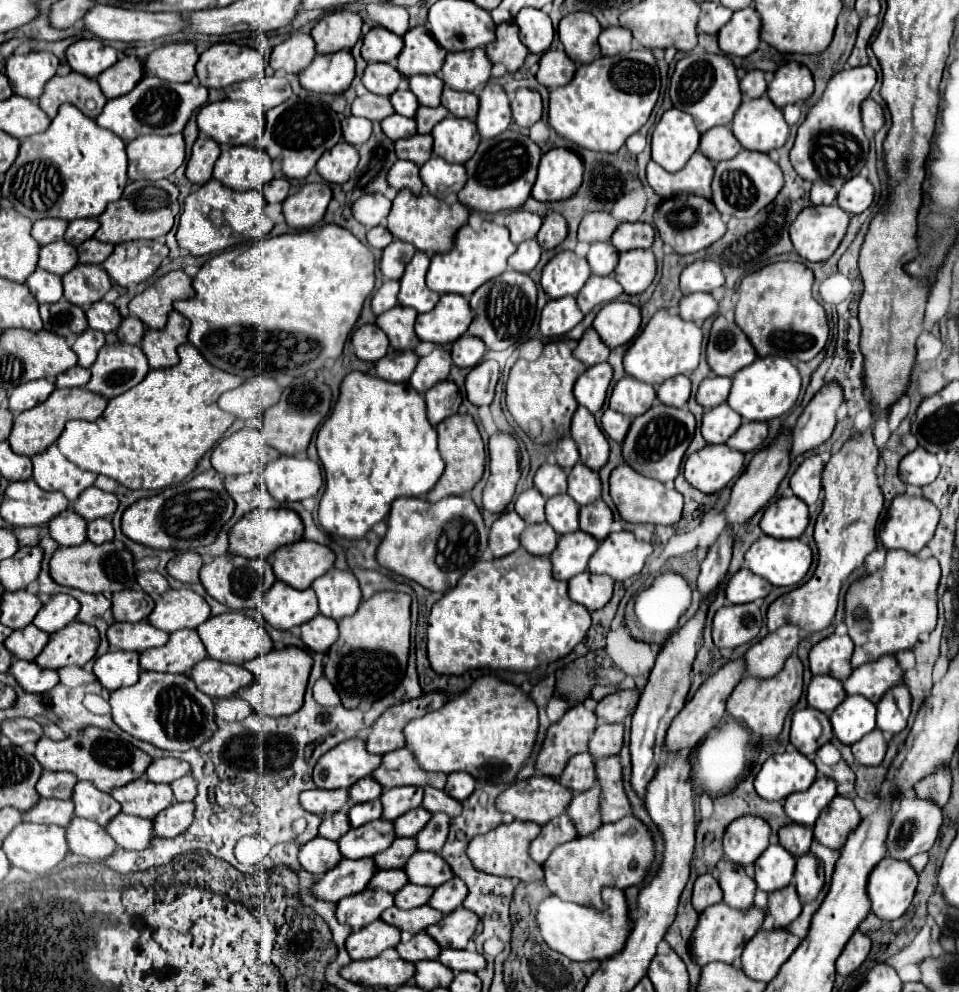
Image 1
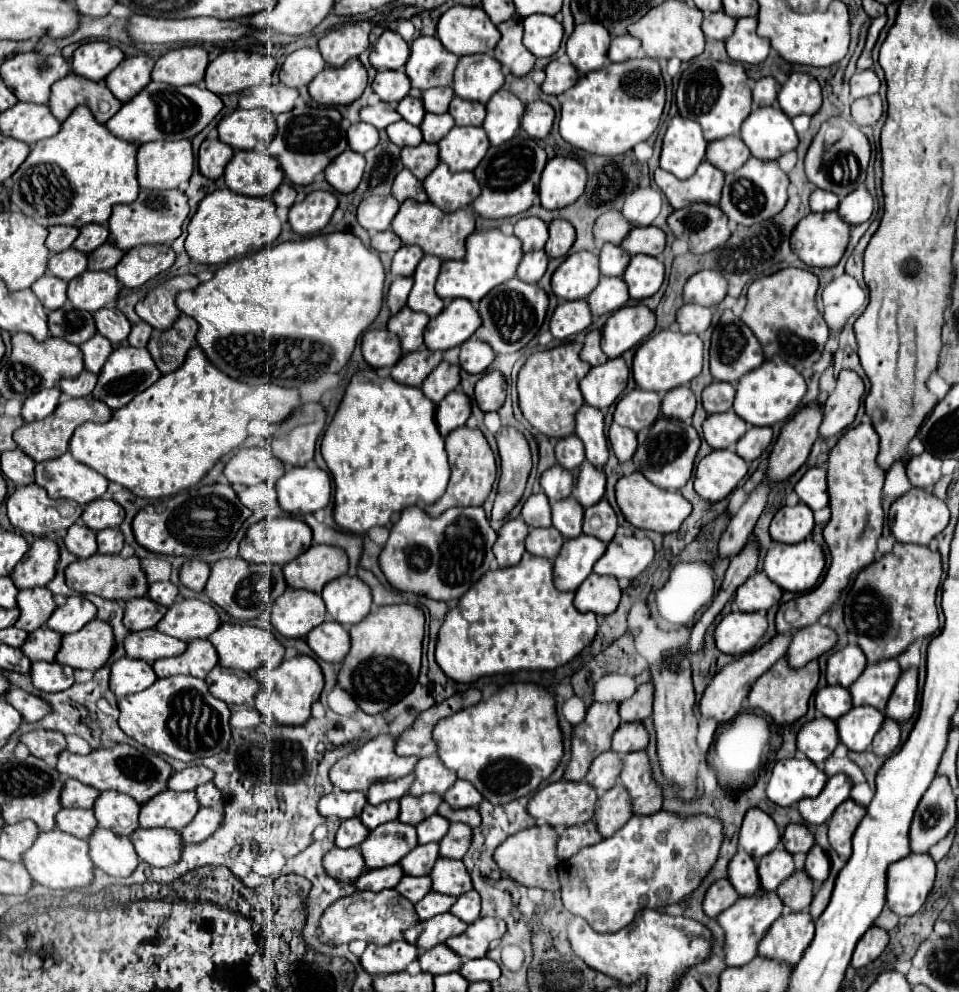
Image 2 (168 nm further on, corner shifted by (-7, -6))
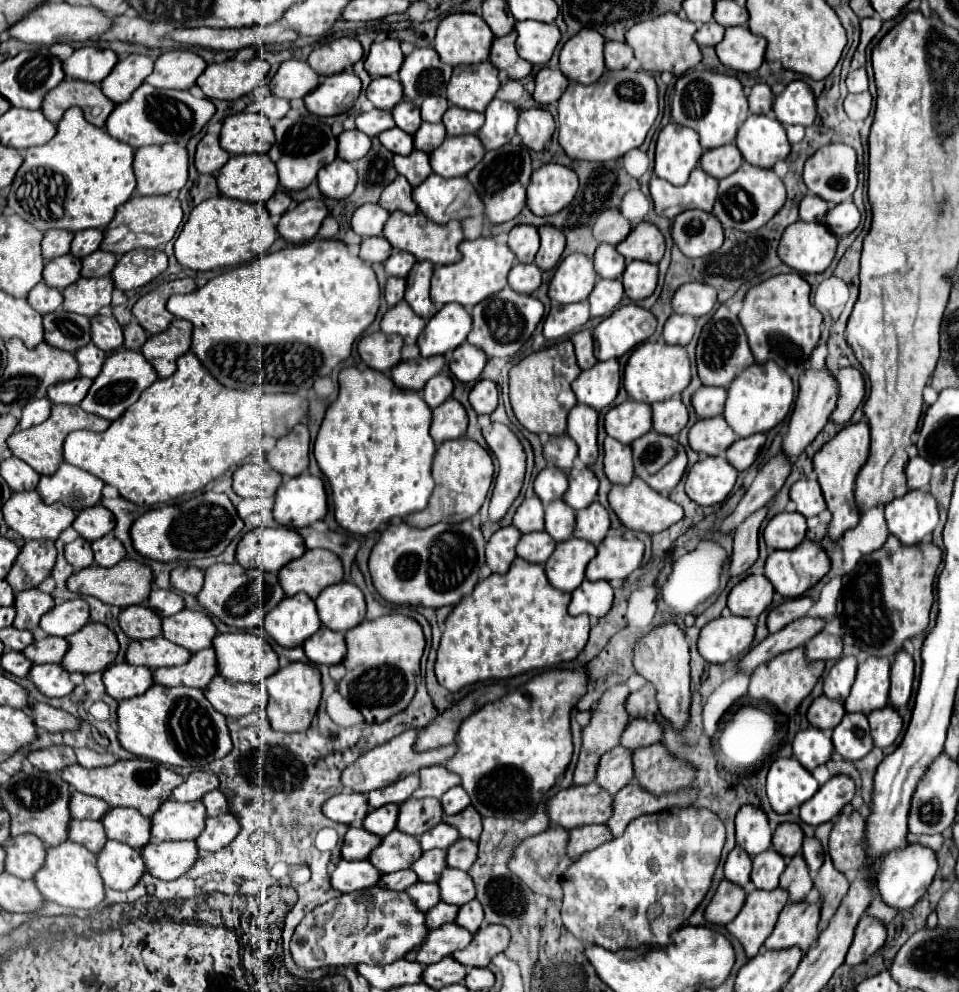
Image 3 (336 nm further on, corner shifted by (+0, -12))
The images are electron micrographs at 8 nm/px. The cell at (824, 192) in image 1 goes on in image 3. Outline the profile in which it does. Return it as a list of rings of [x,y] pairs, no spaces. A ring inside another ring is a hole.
[[[808,193],[800,203],[800,219],[804,219],[804,221],[824,223],[826,211],[828,211],[828,203],[812,193]]]

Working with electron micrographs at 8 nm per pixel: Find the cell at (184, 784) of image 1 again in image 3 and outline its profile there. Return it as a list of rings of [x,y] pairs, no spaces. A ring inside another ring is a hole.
[[[220,791],[206,793],[206,797],[202,799],[202,803],[204,803],[204,807],[206,807],[206,811],[208,811],[210,817],[224,815],[228,811],[228,801],[226,801],[226,797]]]

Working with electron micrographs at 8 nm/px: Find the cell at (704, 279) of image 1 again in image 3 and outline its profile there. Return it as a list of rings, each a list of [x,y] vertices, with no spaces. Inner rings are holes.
[[[700,281],[684,283],[682,287],[676,289],[672,297],[674,313],[686,313],[692,317],[702,317],[710,313],[714,305],[716,305],[716,289]]]

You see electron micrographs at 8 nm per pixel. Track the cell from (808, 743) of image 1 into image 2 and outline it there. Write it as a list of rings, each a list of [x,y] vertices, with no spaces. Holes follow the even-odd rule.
[[[827,717],[807,721],[797,735],[797,749],[813,763],[825,761],[839,743],[837,725]]]

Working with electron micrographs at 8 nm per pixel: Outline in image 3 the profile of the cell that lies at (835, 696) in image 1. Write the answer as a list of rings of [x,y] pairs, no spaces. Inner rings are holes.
[[[820,695],[818,699],[814,699],[810,709],[808,709],[808,721],[814,727],[824,729],[824,731],[826,729],[834,729],[844,715],[846,715],[844,703],[828,699],[826,695]]]

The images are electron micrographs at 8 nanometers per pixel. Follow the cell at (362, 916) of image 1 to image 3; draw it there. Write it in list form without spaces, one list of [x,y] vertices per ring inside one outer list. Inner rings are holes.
[[[370,887],[364,891],[356,891],[356,893],[348,893],[348,895],[340,895],[338,899],[326,901],[324,905],[312,909],[296,927],[292,941],[290,941],[290,955],[294,959],[294,963],[306,971],[314,971],[320,967],[348,967],[348,965],[360,965],[360,963],[374,963],[374,965],[388,965],[396,959],[402,959],[408,951],[418,949],[424,941],[428,933],[426,921],[424,921],[424,913],[414,905],[414,901],[408,897],[408,893],[398,893],[392,889],[382,889],[382,887]],[[360,893],[372,893],[370,899],[362,899]],[[366,905],[380,905],[380,911],[376,913],[376,909],[368,911]],[[360,917],[364,917],[364,921],[356,921]]]

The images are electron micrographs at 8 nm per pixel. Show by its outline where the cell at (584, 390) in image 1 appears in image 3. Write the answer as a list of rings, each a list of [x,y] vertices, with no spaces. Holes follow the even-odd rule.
[[[618,359],[598,361],[592,369],[586,369],[572,383],[572,391],[578,397],[578,403],[590,405],[594,409],[608,407],[620,387],[620,367]]]

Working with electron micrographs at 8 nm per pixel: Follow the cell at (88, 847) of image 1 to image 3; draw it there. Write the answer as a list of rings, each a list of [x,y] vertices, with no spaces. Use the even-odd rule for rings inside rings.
[[[108,841],[98,855],[98,871],[106,887],[126,891],[142,879],[146,865],[138,849],[122,845],[120,841]]]

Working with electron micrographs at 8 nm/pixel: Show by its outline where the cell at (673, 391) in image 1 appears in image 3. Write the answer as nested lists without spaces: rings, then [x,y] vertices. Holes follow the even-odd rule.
[[[672,397],[660,403],[652,405],[652,421],[654,421],[654,431],[664,433],[670,437],[676,437],[688,423],[688,409],[680,401],[680,397]]]

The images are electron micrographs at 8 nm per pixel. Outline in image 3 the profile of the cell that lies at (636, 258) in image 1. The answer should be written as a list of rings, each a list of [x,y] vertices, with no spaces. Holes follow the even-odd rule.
[[[630,261],[622,275],[624,293],[632,301],[642,301],[650,297],[658,283],[658,265],[646,261]]]

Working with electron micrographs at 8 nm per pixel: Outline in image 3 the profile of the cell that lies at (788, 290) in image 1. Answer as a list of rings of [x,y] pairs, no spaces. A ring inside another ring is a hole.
[[[798,273],[776,275],[752,287],[744,297],[744,307],[738,317],[748,335],[756,363],[772,359],[780,367],[802,365],[810,359],[810,353],[820,339],[822,317],[810,303],[810,285]]]

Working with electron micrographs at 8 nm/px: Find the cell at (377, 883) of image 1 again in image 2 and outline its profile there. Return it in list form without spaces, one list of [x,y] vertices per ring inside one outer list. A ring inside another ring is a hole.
[[[403,877],[395,891],[399,891],[403,897],[407,897],[411,903],[417,903],[431,891],[431,879],[427,877]]]

